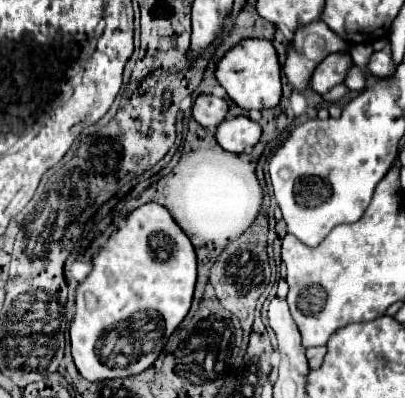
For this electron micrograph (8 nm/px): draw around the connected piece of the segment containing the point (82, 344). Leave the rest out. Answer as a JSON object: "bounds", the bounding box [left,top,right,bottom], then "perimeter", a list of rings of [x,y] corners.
{"bounds":[70,202,196,382],"perimeter":[[[150,202],[136,208],[126,218],[126,224],[94,256],[92,264],[94,268],[90,276],[78,286],[76,292],[76,316],[70,326],[74,364],[88,382],[138,376],[156,362],[162,354],[164,342],[180,326],[192,306],[196,286],[194,246],[180,226],[176,226],[168,210]]]}

